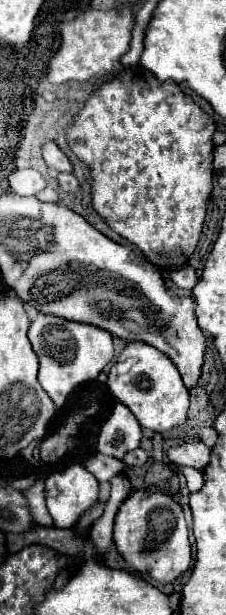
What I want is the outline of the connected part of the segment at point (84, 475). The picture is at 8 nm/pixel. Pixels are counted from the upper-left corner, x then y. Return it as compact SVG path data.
M74 463L64 471L46 479L46 507L54 527L70 529L76 519L98 501L98 479L86 471L82 463Z

